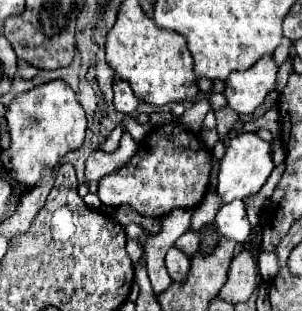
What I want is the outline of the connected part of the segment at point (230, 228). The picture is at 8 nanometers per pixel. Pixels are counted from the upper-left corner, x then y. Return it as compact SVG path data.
M232 201L228 205L222 205L222 209L216 213L216 225L222 237L230 237L236 243L244 243L250 235L244 201Z

